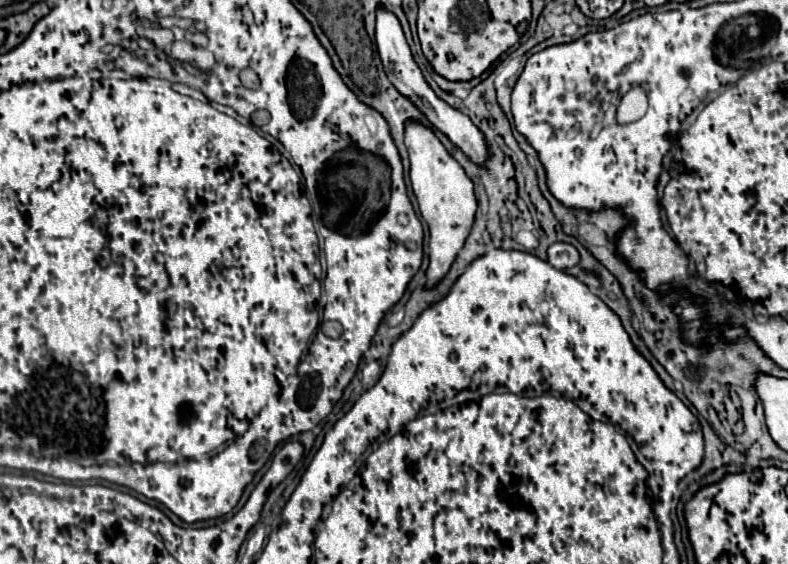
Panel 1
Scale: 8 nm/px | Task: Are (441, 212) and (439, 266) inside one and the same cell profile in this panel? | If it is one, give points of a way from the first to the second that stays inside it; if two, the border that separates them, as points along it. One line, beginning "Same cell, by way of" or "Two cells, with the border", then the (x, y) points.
Same cell, by way of (448, 239)

